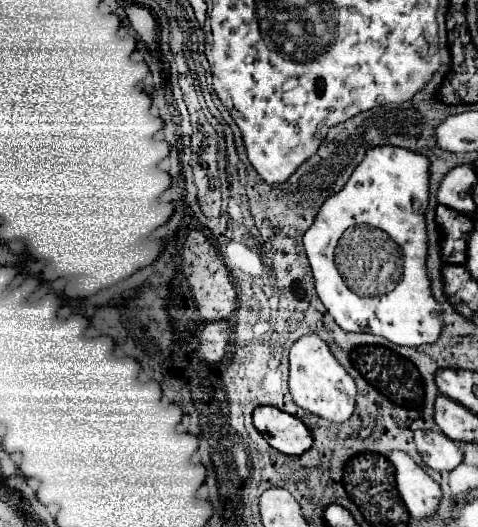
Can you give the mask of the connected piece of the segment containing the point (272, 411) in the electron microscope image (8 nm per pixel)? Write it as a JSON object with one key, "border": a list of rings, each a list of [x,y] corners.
{"border":[[[260,406],[254,412],[254,426],[266,438],[266,442],[282,454],[302,454],[312,446],[312,434],[306,424],[278,408]]]}

